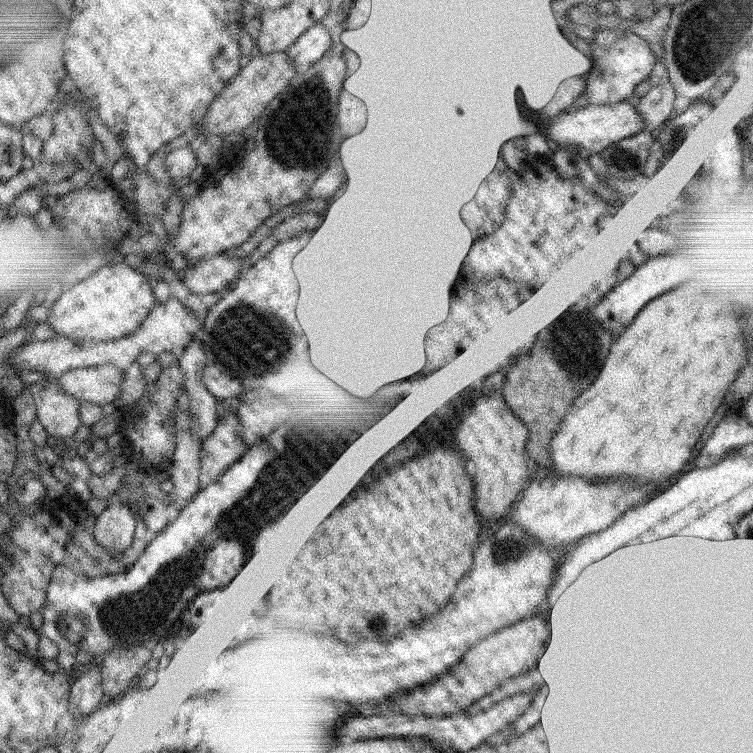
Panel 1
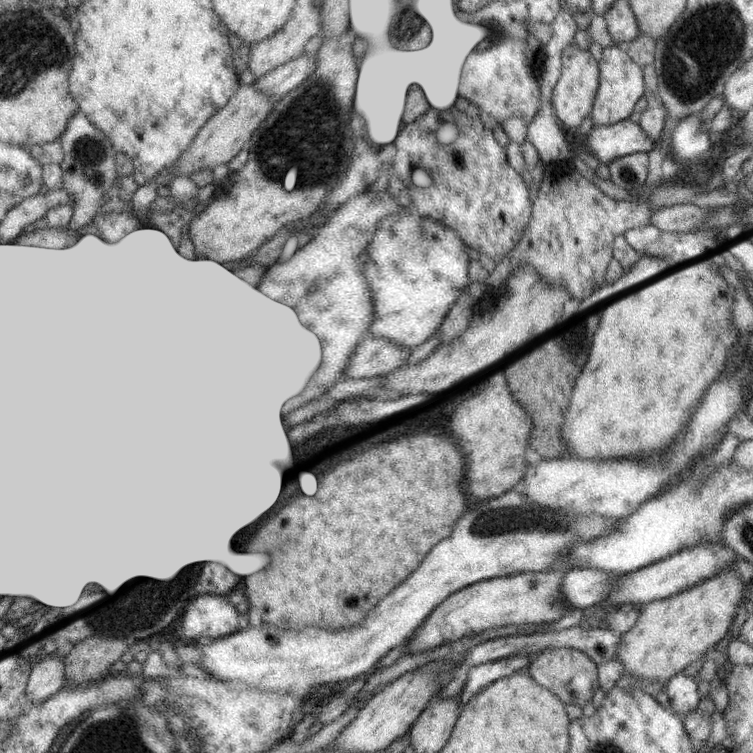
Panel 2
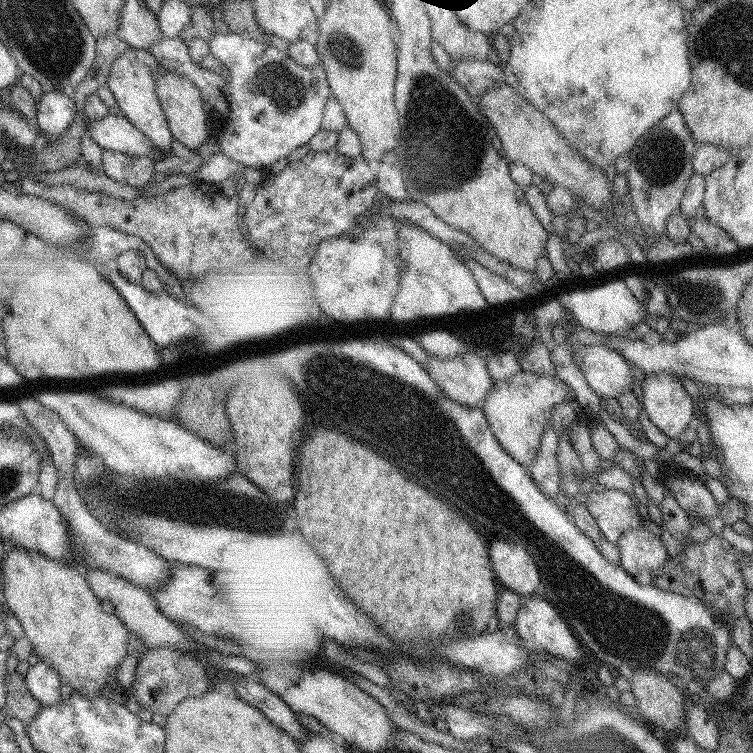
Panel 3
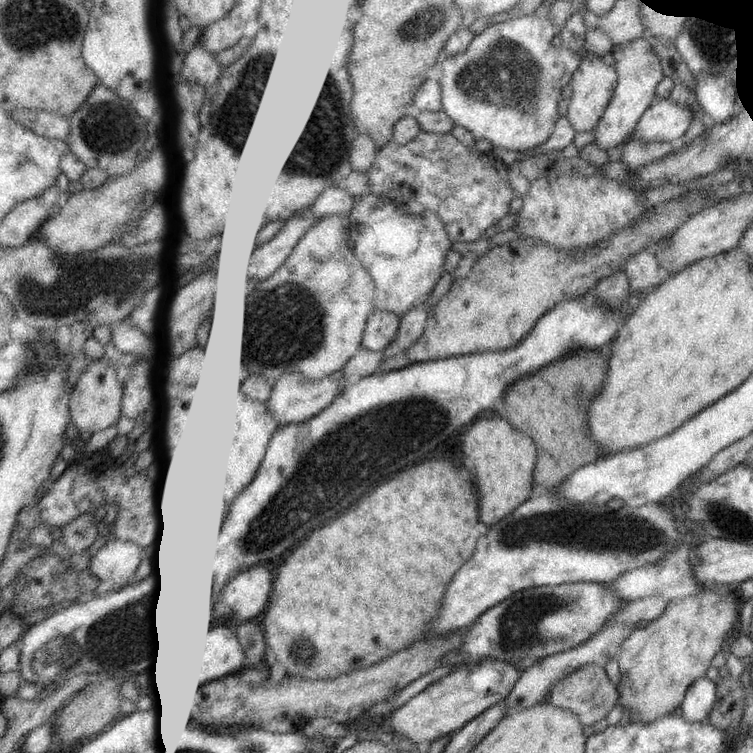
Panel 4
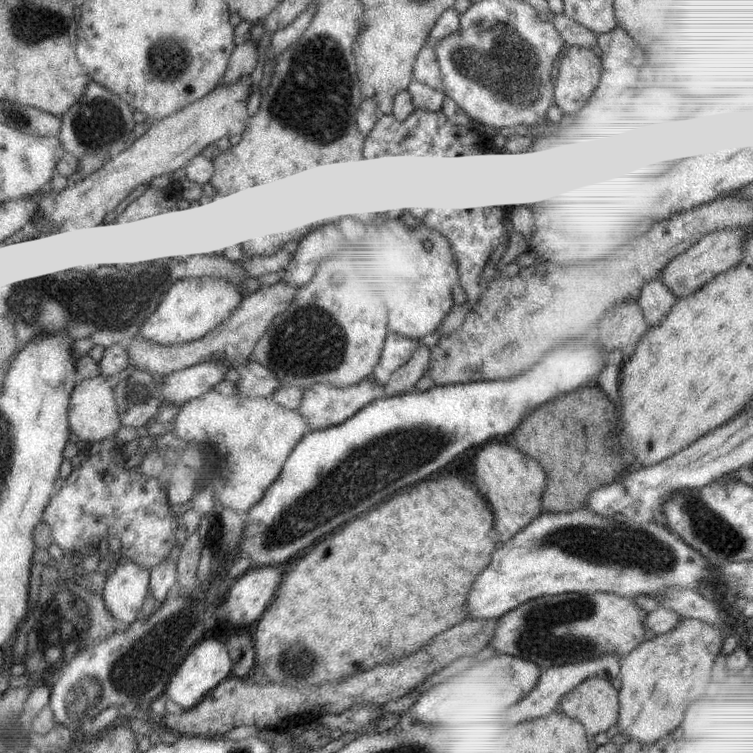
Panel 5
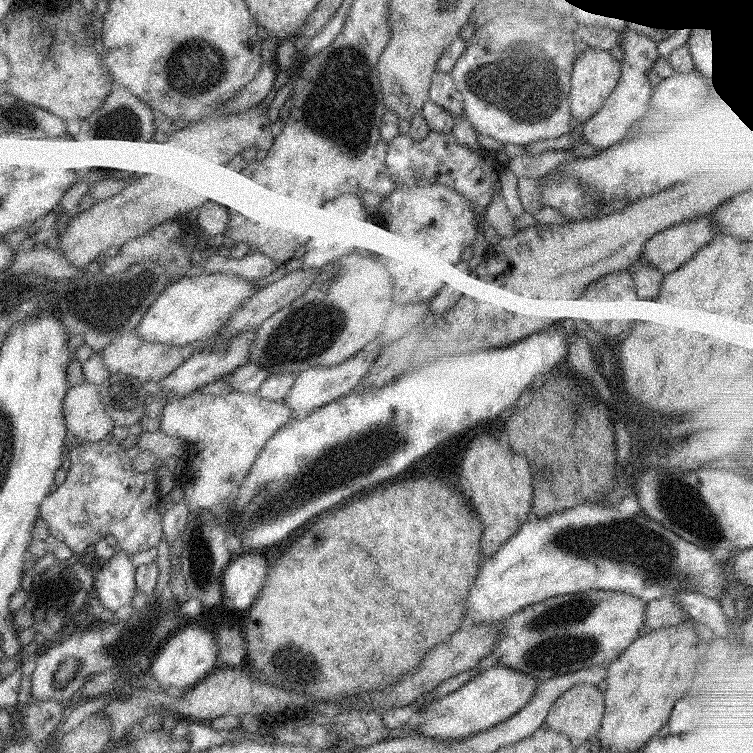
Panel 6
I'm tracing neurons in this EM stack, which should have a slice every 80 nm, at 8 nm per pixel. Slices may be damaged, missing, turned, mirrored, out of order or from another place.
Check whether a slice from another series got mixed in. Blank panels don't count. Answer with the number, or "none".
none

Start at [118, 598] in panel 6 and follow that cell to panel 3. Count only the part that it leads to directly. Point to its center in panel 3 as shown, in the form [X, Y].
[643, 550]

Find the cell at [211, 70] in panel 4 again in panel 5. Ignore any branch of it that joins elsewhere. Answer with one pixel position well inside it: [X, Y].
[244, 58]

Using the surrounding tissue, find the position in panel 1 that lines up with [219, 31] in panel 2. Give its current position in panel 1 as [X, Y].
[232, 2]

